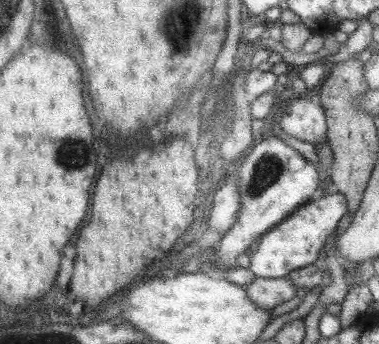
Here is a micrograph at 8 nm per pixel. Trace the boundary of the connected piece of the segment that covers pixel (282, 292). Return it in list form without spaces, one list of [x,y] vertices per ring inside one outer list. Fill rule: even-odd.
[[[255,277],[250,285],[244,287],[248,298],[261,309],[271,310],[277,304],[290,300],[297,288],[286,277],[259,278]]]

